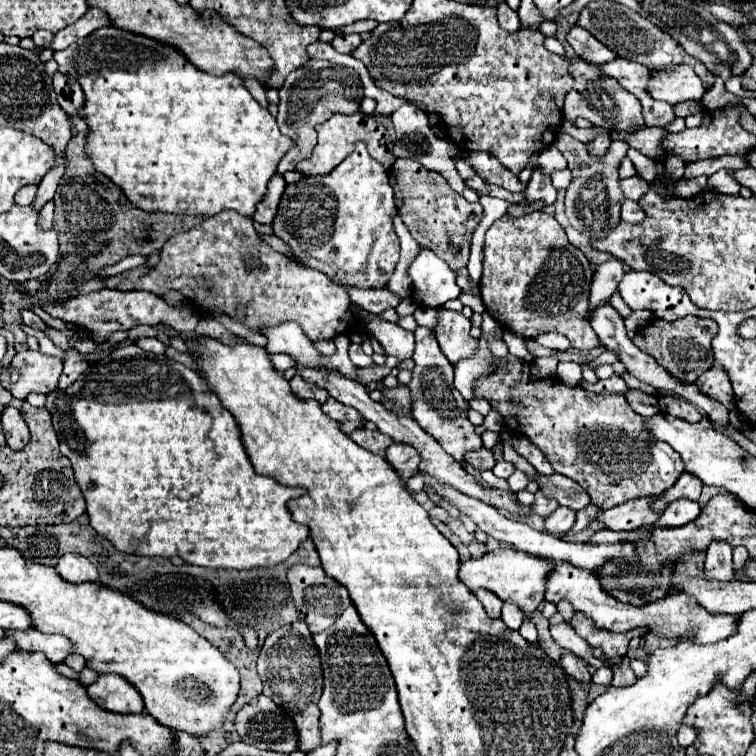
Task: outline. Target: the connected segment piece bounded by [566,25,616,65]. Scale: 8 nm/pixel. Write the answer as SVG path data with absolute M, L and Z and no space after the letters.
M572 25L566 41L572 45L572 49L576 51L576 55L588 63L594 65L602 65L604 61L612 61L612 57L616 57L616 53L612 53L606 45L602 45L600 41L596 41L596 37L592 37L586 29L582 29L580 25Z

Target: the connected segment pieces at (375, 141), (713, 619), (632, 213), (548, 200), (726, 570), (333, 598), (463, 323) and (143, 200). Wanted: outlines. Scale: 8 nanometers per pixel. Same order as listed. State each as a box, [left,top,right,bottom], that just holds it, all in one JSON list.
[[296,113,396,177],[544,559,738,645],[622,199,644,223],[524,171,556,205],[704,541,734,581],[288,565,352,633],[434,309,480,365],[54,27,294,217]]

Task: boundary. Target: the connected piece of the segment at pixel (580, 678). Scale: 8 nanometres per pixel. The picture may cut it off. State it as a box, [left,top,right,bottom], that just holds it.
[562,651,592,685]

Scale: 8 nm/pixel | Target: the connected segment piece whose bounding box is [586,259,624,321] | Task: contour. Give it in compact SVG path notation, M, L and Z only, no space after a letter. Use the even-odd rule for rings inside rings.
M610 259L610 261L606 261L606 263L602 263L602 265L596 267L592 289L590 289L590 305L588 305L588 311L586 311L586 319L588 321L592 319L592 313L600 305L608 303L610 295L618 289L618 283L620 283L622 277L624 277L622 261Z

